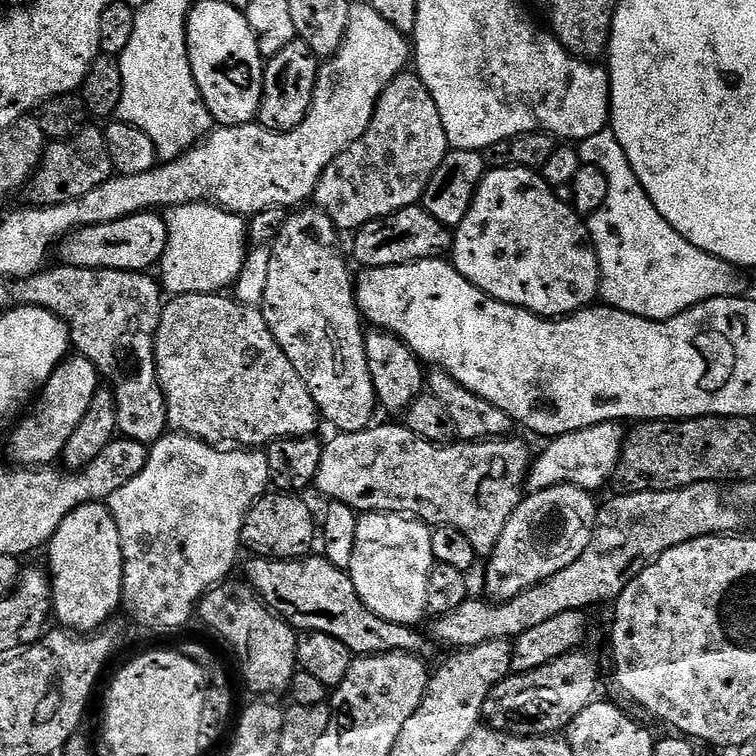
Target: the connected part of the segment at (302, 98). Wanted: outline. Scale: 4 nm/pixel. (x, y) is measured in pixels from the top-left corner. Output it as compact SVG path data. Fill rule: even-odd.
M299 38L290 41L264 65L264 97L260 100L259 123L271 132L289 132L304 121L312 105L321 61L310 46Z

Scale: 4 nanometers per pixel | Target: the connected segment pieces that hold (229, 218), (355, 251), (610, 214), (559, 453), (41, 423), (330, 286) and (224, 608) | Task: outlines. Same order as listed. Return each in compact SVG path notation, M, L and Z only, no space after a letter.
M193 202L177 207L175 212L176 216L169 215L166 220L168 245L158 265L159 271L164 271L161 276L158 276L163 291L172 296L211 296L231 289L234 281L240 277L246 255L245 217L212 202Z
M422 206L398 210L374 224L355 229L351 259L364 268L381 268L395 264L412 264L415 260L434 260L451 253L453 229Z
M611 127L603 128L598 134L579 141L578 151L581 164L593 164L606 178L606 202L587 221L588 235L596 249L596 257L600 263L600 290L604 296L603 303L610 308L617 308L626 314L634 314L647 320L669 320L680 316L687 308L693 308L704 300L712 300L715 296L743 297L748 288L744 281L745 273L734 264L727 264L717 256L698 250L662 214L658 214L658 206L646 194L642 182L638 182L638 174L630 166L626 158L626 150L618 142Z
M619 423L595 424L565 436L557 436L544 448L540 457L531 461L526 473L526 488L529 493L541 492L559 484L573 484L579 488L597 490L607 480L613 479L616 466L623 451L625 429Z
M72 354L62 361L54 374L50 374L26 415L15 425L17 428L8 440L8 456L16 463L13 465L36 470L51 465L48 464L51 460L59 461L66 442L70 442L70 434L74 434L74 430L78 430L78 422L86 418L86 410L90 410L90 402L101 384L96 368L85 356Z
M315 206L308 207L289 215L271 245L272 257L268 263L262 311L278 346L282 346L294 370L298 370L302 382L306 382L321 417L327 423L329 420L337 433L360 432L373 423L372 415L378 412L376 391L370 378L364 345L366 332L360 329L362 317L356 306L354 282L351 274L348 274L349 261L346 256L344 261L340 244L336 241L337 229L333 228L332 219L326 213Z
M225 582L208 592L198 605L198 616L236 651L240 672L250 691L257 692L260 698L272 698L275 692L287 693L292 675L298 671L297 629L280 619L247 583L232 583Z

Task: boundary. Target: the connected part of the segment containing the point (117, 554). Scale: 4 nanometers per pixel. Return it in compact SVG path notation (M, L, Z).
M103 503L78 506L58 526L47 552L55 619L57 616L65 629L76 634L103 629L100 627L115 614L116 607L121 607L124 594L122 542L111 510Z

